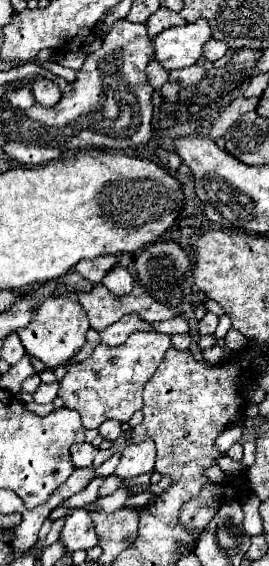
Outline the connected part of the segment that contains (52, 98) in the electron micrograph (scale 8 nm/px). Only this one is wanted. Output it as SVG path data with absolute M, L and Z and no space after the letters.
M48 78L32 80L32 94L34 94L36 102L42 104L42 106L56 106L60 102L60 98L62 98L60 88Z

